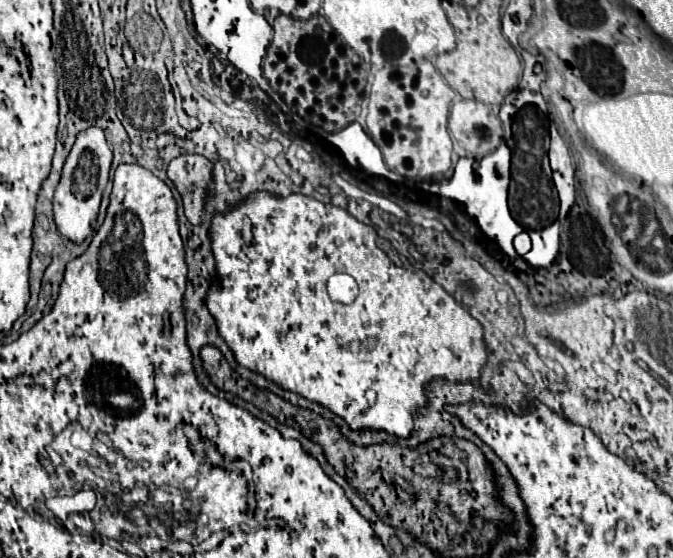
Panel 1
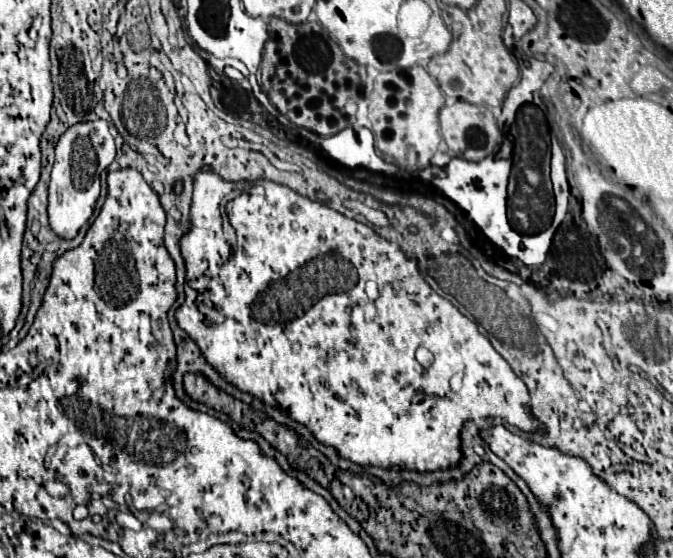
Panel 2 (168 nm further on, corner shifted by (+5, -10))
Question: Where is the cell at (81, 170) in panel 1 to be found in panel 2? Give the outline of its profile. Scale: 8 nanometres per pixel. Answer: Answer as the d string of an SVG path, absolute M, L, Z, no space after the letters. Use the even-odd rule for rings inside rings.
M106 120L78 122L60 136L48 189L48 220L60 238L74 238L92 216L96 198L100 194L100 172L110 166L114 156L116 146Z

